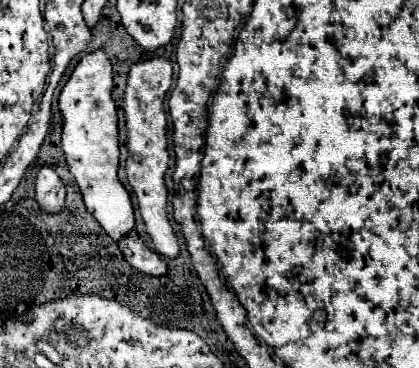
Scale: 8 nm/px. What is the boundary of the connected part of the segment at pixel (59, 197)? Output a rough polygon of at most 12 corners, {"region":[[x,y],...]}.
{"region":[[51,167],[35,181],[37,201],[45,211],[61,211],[65,185]]}

